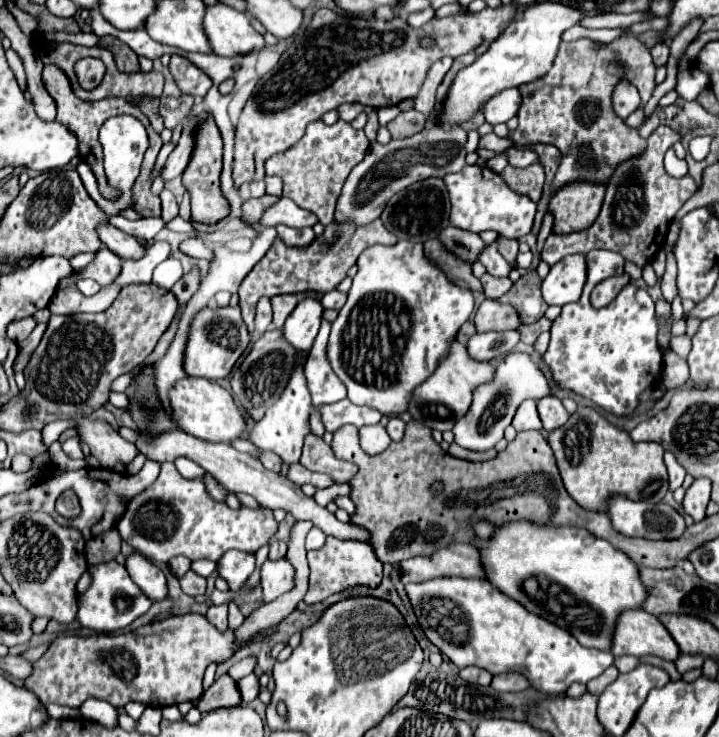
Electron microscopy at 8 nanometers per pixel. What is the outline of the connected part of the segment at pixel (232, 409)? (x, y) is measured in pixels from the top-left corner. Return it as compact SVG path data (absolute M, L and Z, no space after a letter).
M186 378L180 380L172 392L170 392L170 402L172 402L172 416L176 424L206 442L224 442L230 444L246 432L246 418L238 412L232 396L228 390L224 390L220 384L204 378Z

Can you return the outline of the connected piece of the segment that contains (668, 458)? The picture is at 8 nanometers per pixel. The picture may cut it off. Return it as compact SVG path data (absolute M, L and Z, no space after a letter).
M670 450L664 452L664 462L666 462L668 472L669 490L676 490L678 486L682 486L686 470L676 462L676 458L674 458L674 454Z

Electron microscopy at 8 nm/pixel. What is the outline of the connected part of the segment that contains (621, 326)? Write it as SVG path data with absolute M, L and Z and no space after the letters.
M592 250L586 256L588 280L578 302L562 306L562 314L552 322L550 344L544 358L556 386L592 400L606 412L616 416L632 414L640 402L640 394L650 386L658 386L662 378L662 350L656 342L654 300L636 286L626 284L620 294L604 308L590 304L594 286L610 276L624 272L624 258L608 250Z

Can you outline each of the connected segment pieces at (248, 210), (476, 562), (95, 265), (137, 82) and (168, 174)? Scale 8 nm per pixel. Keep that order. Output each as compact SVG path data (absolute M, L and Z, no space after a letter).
M264 194L262 198L250 198L244 202L244 220L248 224L254 224L260 220L260 216L264 214L264 210L268 206L272 206L278 198L276 196L270 196L270 194Z
M452 544L440 548L432 556L410 558L402 562L402 582L428 582L432 578L462 576L462 578L486 578L486 570L480 558L480 550L474 544Z
M102 248L98 252L98 256L94 258L92 264L88 264L84 270L80 272L72 272L72 278L94 278L96 282L100 282L102 286L108 286L112 284L118 274L122 270L122 258L116 258L116 254L112 254L112 250L108 248Z
M76 46L76 56L68 58L72 60L72 64L76 64L78 56L80 58L86 58L86 56L94 56L94 58L100 58L106 66L106 74L104 74L104 80L106 78L112 78L112 86L96 86L96 90L84 90L80 84L78 84L78 78L76 78L76 72L74 72L74 66L60 66L70 82L72 82L72 88L76 92L78 98L82 100L100 100L100 98L106 98L106 96L122 96L124 100L132 100L132 98L138 98L138 96L160 96L162 94L162 88L164 88L164 78L160 72L134 72L134 74L124 74L116 68L114 64L114 58L108 50L104 48L86 48L86 46Z
M192 118L192 120L184 126L178 146L172 150L172 154L168 156L168 160L166 160L164 168L162 168L162 174L160 174L160 176L162 176L164 182L180 176L180 174L184 172L184 168L186 168L186 164L188 164L188 160L190 160L192 148L194 148L194 138L192 138L192 134L194 134L194 128L196 128L198 122L200 122L200 118Z

